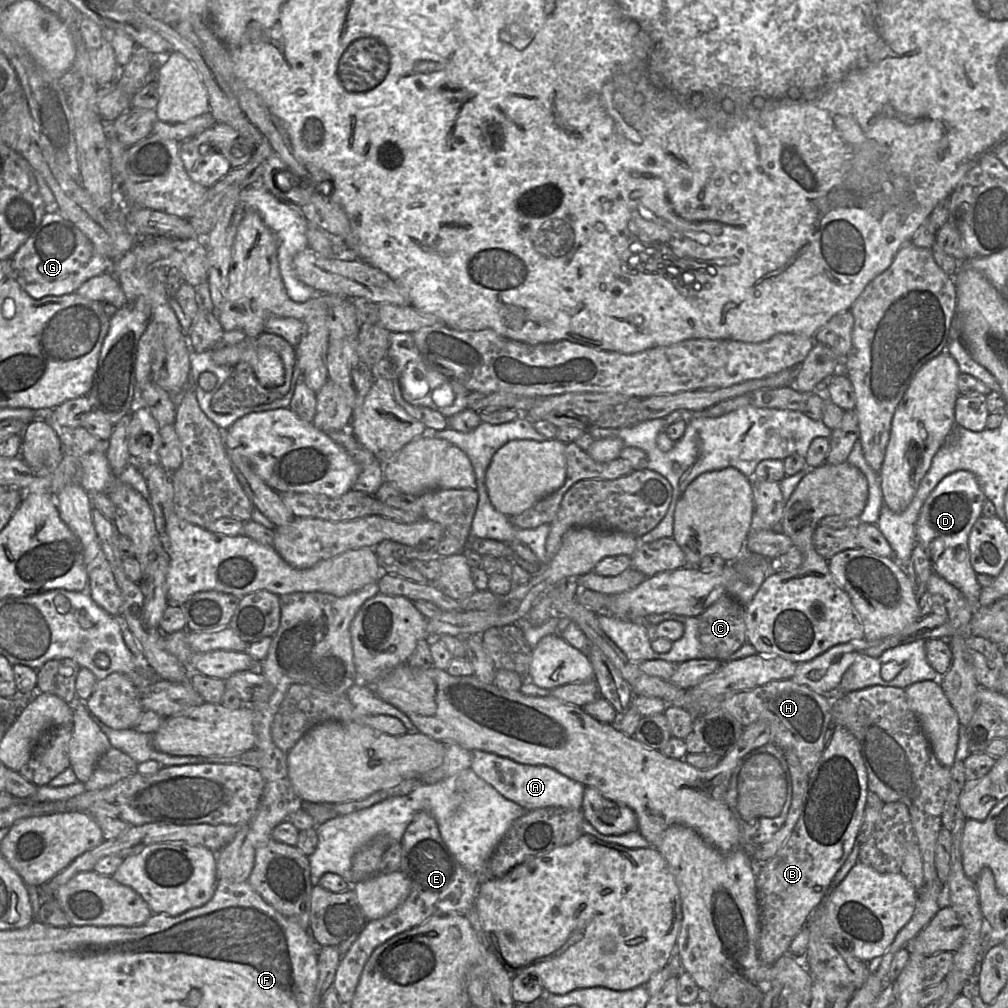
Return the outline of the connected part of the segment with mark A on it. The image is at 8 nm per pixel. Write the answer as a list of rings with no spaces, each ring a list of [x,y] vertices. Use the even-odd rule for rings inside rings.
[[[471,751],[471,769],[506,799],[532,811],[547,807],[578,809],[582,807],[585,786],[543,765],[526,765],[484,751]]]

